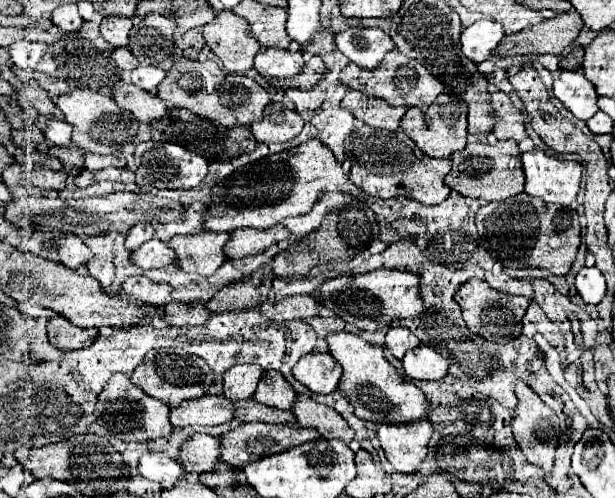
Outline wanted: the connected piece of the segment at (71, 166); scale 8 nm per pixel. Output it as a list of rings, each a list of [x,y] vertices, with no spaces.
[[[50,145],[48,155],[54,155],[56,159],[60,159],[68,175],[78,175],[84,169],[84,151],[80,151],[80,147],[76,145],[68,145],[68,147]]]

